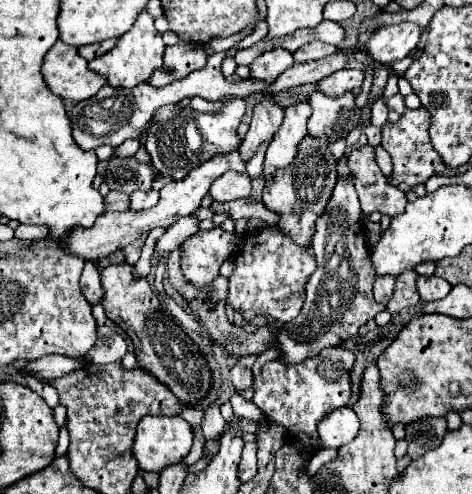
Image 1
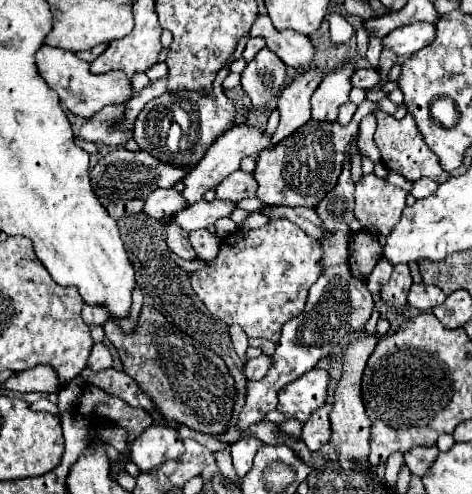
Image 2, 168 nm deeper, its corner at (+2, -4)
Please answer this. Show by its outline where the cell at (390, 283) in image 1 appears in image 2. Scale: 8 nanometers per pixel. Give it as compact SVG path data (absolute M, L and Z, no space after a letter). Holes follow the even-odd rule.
M381 256L381 260L379 260L377 266L373 268L373 272L365 278L365 284L367 284L369 292L371 292L371 294L379 294L381 284L389 282L391 272L393 272L393 266L389 264L389 260L385 260L385 256Z

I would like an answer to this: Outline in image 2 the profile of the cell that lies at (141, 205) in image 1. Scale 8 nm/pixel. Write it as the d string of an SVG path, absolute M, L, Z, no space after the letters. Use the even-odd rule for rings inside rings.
M157 188L145 198L145 214L157 218L157 220L167 220L175 216L177 212L185 210L189 204L185 204L185 198L177 190L161 190Z

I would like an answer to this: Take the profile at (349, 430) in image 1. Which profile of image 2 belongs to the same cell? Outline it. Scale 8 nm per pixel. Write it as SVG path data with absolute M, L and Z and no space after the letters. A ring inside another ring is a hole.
M327 396L327 404L317 408L317 412L313 412L313 416L303 424L301 438L311 452L319 450L325 444L325 440L329 440L329 436L331 436L331 426L329 426L331 404L333 404L333 400Z

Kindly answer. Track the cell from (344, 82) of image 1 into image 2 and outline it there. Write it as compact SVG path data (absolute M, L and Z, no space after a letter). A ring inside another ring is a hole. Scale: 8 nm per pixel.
M359 68L351 80L353 80L353 86L371 90L373 86L377 86L377 80L381 80L381 78L377 76L377 68Z

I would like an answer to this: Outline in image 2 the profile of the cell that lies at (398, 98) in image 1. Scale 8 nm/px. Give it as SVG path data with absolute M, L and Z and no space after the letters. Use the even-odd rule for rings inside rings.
M366 99L358 105L347 126L341 126L339 122L329 124L309 120L297 132L293 132L293 136L281 140L281 144L263 150L253 172L255 180L259 182L257 196L267 204L277 206L317 206L325 198L325 194L337 184L339 172L345 164L345 152L353 142L353 136L357 134L359 122L375 110L379 110L377 104Z

